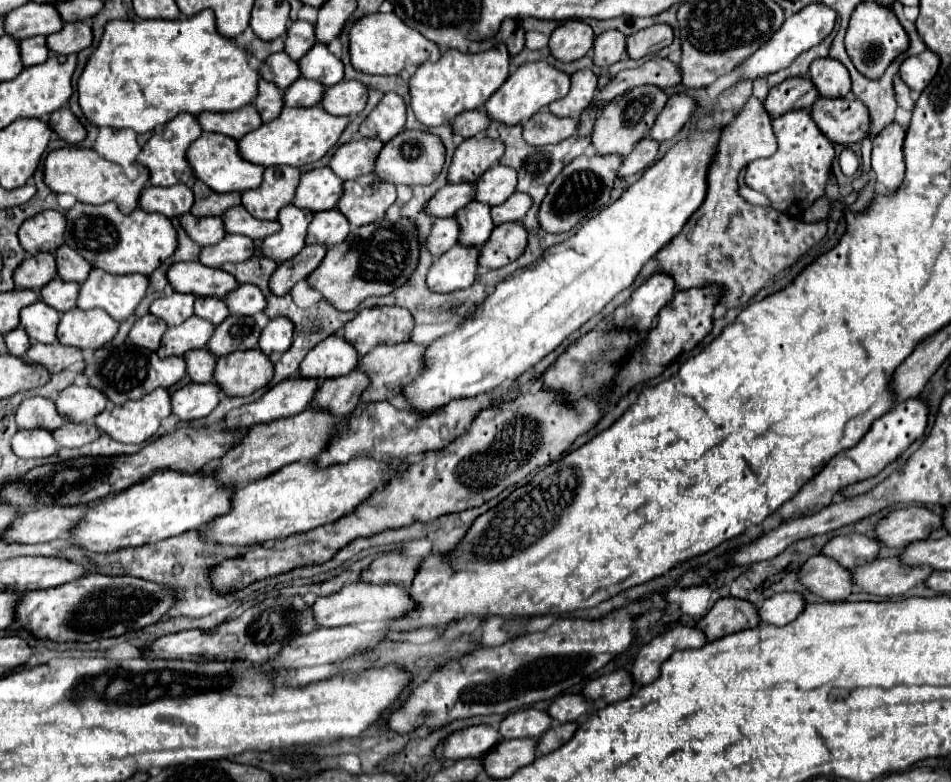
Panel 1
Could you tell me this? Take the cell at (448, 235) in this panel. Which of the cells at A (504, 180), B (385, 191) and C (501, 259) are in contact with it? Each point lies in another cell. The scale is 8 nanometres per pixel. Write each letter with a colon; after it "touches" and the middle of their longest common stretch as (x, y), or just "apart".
A: apart
B: apart
C: apart

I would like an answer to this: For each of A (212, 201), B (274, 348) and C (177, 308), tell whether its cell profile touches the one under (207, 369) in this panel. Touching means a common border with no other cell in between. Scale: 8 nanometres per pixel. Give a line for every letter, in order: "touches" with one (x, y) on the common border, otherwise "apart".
A: apart
B: apart
C: apart

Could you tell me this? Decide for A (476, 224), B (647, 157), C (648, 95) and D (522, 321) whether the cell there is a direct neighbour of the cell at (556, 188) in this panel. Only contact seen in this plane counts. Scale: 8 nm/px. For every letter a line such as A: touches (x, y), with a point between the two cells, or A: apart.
A: apart
B: touches (618, 169)
C: touches (609, 153)
D: touches (593, 213)

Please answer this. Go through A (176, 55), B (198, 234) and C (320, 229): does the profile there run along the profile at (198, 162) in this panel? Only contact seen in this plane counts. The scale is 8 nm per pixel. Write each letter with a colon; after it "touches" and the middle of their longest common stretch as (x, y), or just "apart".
A: apart
B: apart
C: apart

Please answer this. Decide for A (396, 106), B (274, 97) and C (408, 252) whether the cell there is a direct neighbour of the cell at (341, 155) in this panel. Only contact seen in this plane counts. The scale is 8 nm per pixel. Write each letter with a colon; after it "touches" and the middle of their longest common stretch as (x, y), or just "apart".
A: touches (373, 137)
B: apart
C: apart

